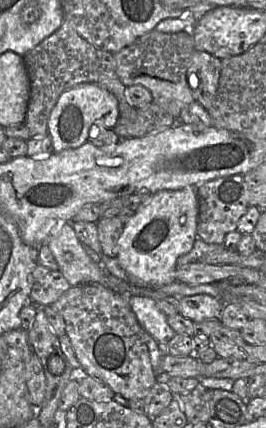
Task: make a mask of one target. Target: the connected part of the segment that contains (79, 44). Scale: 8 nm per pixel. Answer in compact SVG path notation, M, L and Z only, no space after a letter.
M67 20L63 21L57 31L27 52L23 56L23 61L28 74L30 89L25 124L31 137L48 136L48 120L61 94L84 83L97 84L106 88L118 100L119 119L135 121L137 109L126 100L126 86L116 73L113 54L87 42Z

